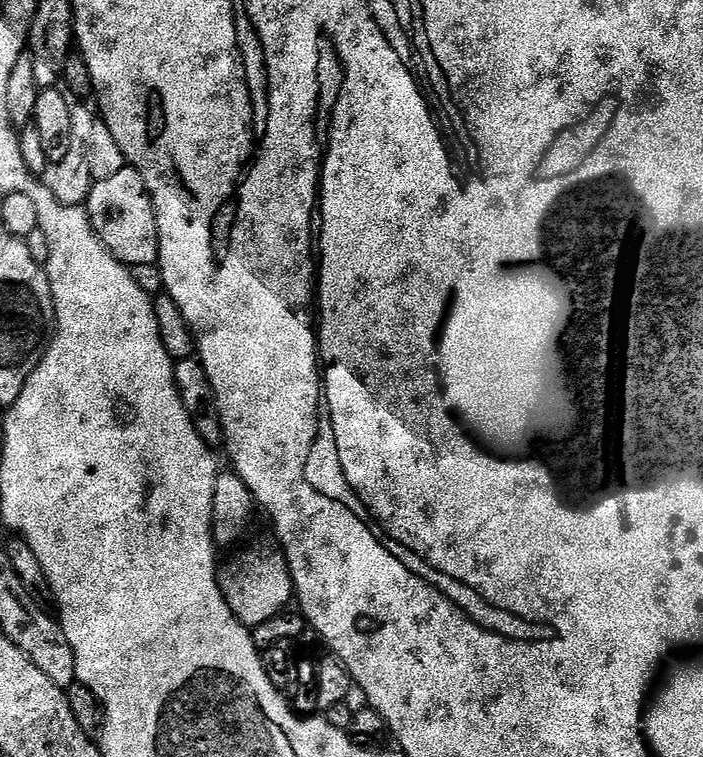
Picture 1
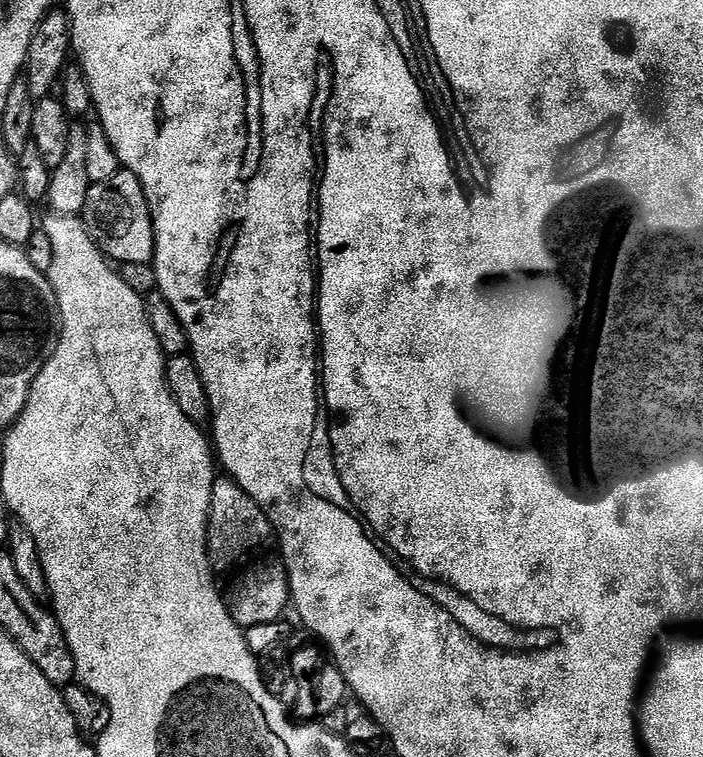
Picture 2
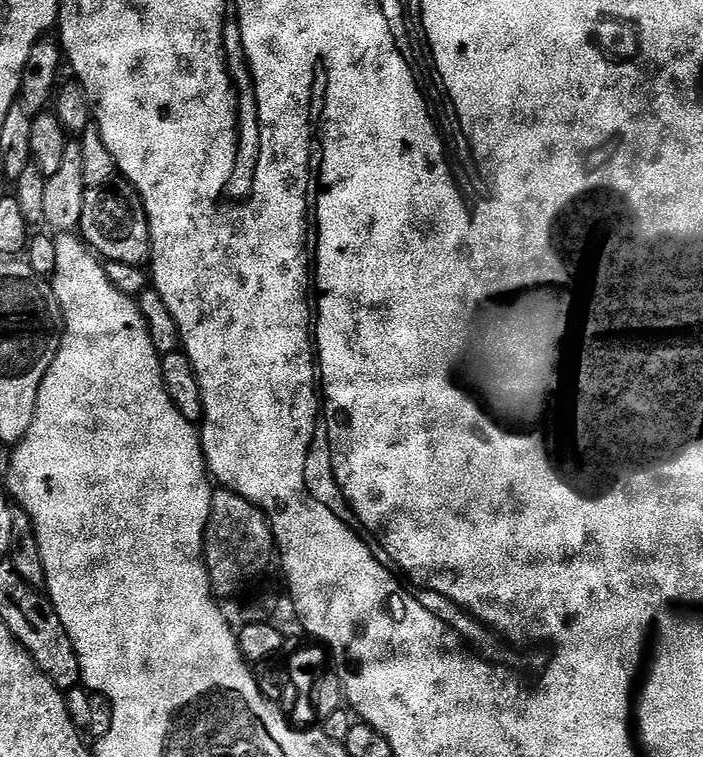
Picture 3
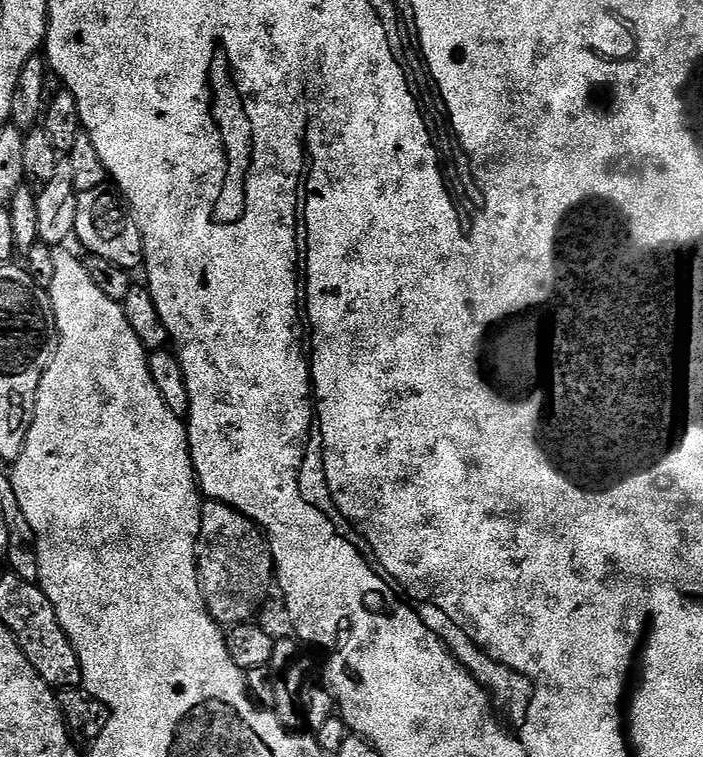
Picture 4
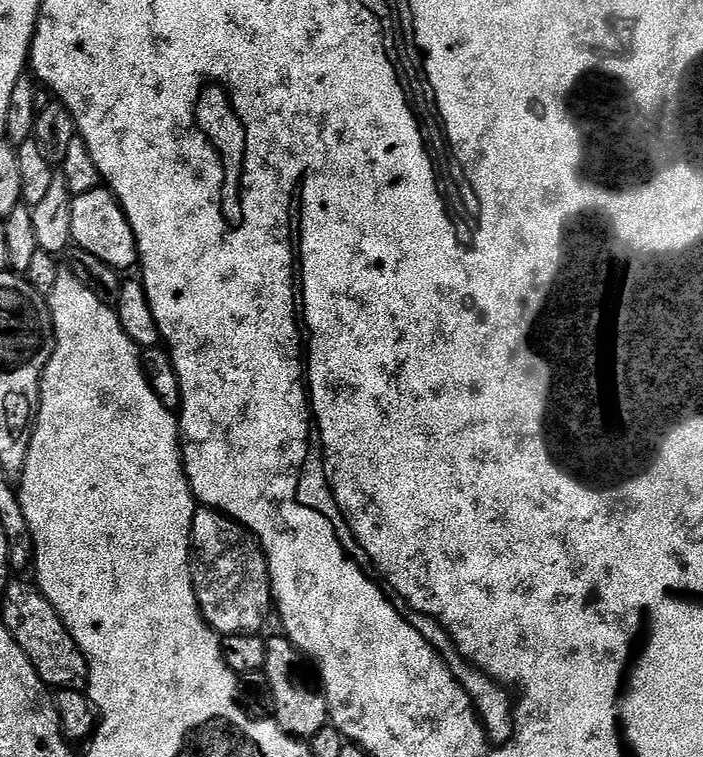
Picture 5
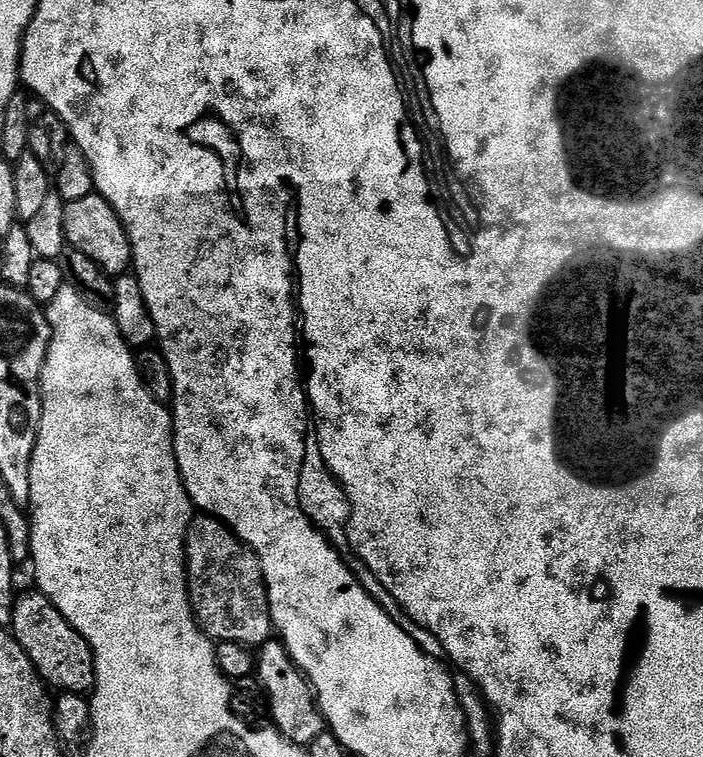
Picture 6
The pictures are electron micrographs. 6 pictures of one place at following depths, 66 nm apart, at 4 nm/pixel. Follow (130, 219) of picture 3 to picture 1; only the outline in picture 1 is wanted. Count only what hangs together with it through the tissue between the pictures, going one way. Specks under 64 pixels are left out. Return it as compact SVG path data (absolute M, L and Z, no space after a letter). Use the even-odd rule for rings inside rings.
M125 166L111 178L95 181L88 195L86 211L96 237L108 247L114 258L129 266L159 261L160 235L156 211L146 190L146 182L136 168Z

